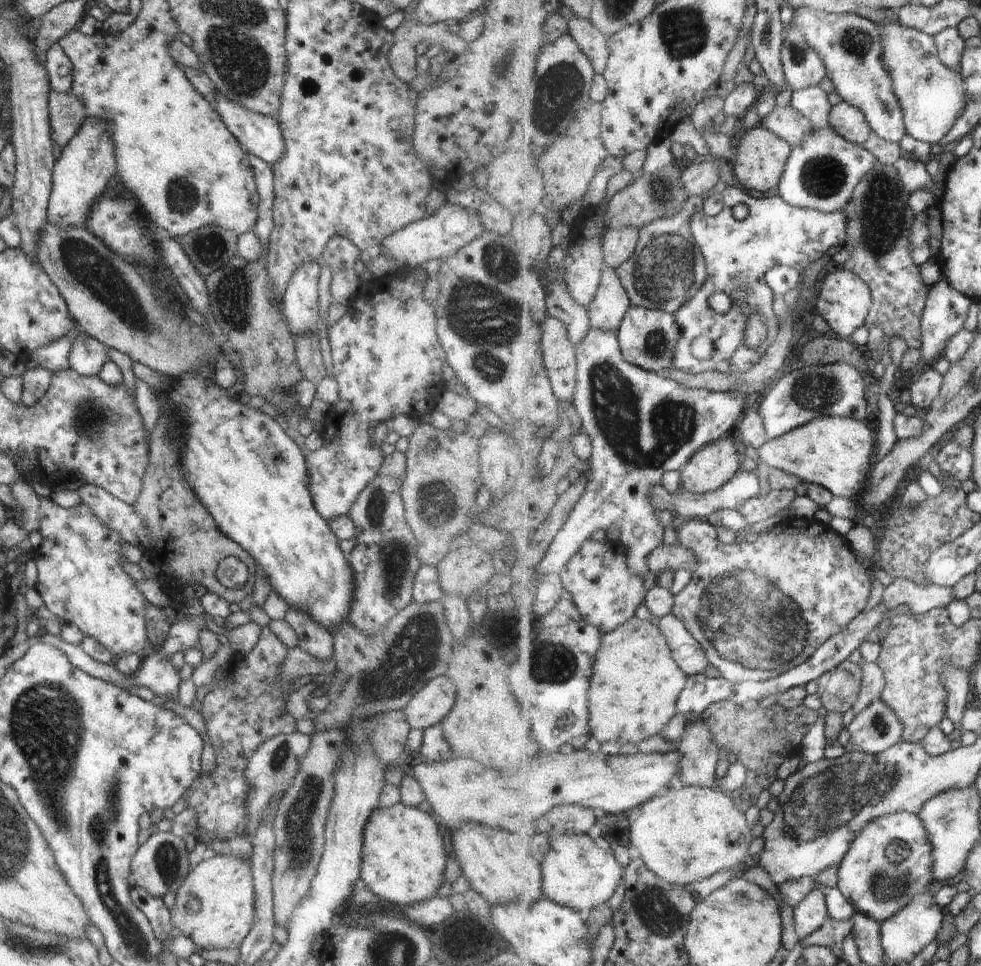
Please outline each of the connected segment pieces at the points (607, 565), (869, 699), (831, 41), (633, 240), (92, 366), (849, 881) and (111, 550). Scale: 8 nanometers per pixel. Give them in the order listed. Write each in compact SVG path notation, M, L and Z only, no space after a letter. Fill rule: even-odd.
M589 540L561 572L566 591L573 594L583 619L604 633L615 632L633 620L638 608L646 603L649 591L642 576L630 572L627 561L627 550L622 542Z
M877 663L863 665L864 680L858 703L854 706L856 715L865 712L876 700L883 698L886 691L887 681L884 668Z
M795 11L791 30L806 32L806 38L822 54L827 76L843 101L860 108L870 122L874 134L888 142L901 143L909 134L890 66L886 60L886 28L858 13L830 13L827 11Z
M639 225L606 231L603 244L606 263L617 270L622 264L632 260L637 254L640 240Z
M81 335L72 340L69 351L69 367L85 377L98 376L110 360L108 347L90 335Z
M910 812L874 820L854 843L839 869L842 893L858 911L880 923L889 922L920 895L925 895L936 880L933 837L922 816Z
M41 498L41 503L39 507L39 516L40 516L40 524L39 531L43 536L43 543L36 549L36 564L38 565L39 575L37 581L35 583L35 590L40 594L43 598L46 608L52 612L52 614L56 614L56 616L60 616L67 620L70 625L78 626L78 628L87 634L88 637L95 638L99 643L104 645L112 654L113 658L119 658L122 655L134 654L143 656L143 654L150 647L150 642L148 640L147 630L146 630L146 621L145 621L145 612L147 600L145 596L141 593L141 590L138 590L136 586L136 581L130 577L124 571L124 563L128 561L122 552L120 551L120 546L125 542L122 537L115 531L112 530L106 525L104 522L93 513L92 509L88 507L85 503L80 503L79 505L75 505L73 507L64 508L57 505L52 499L44 499Z

